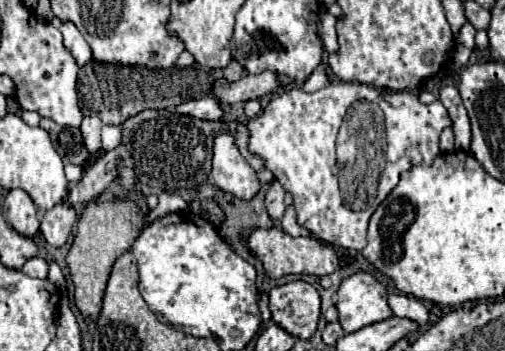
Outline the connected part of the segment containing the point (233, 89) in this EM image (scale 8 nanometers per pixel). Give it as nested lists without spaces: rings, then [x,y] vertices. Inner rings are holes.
[[[261,72],[261,74],[247,74],[237,82],[217,80],[213,84],[213,96],[221,104],[235,104],[235,102],[247,102],[251,98],[261,98],[277,88],[277,78],[273,72]]]

